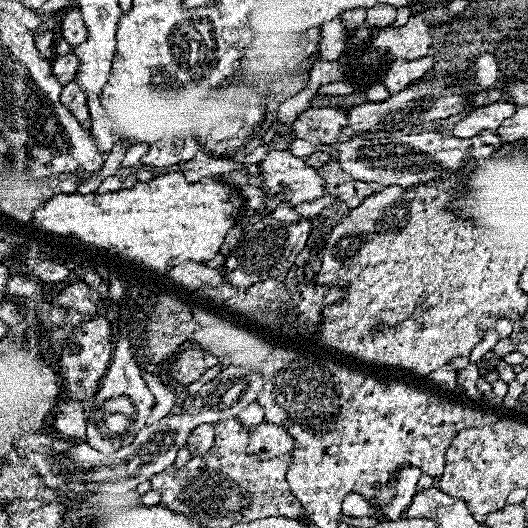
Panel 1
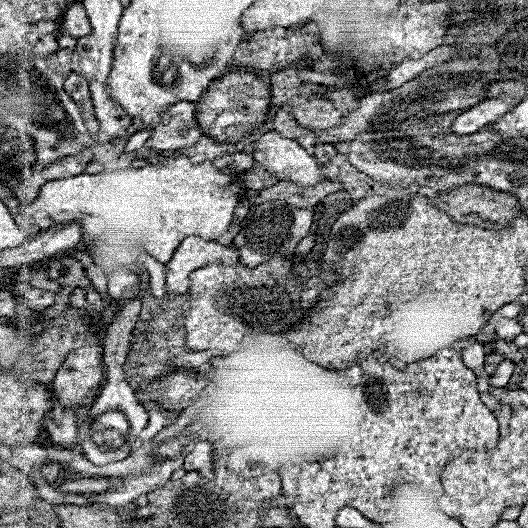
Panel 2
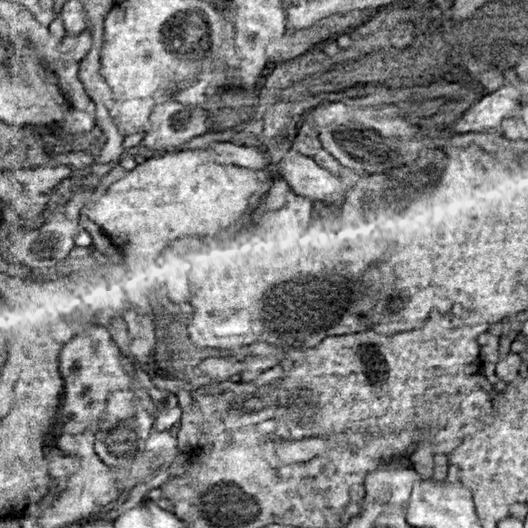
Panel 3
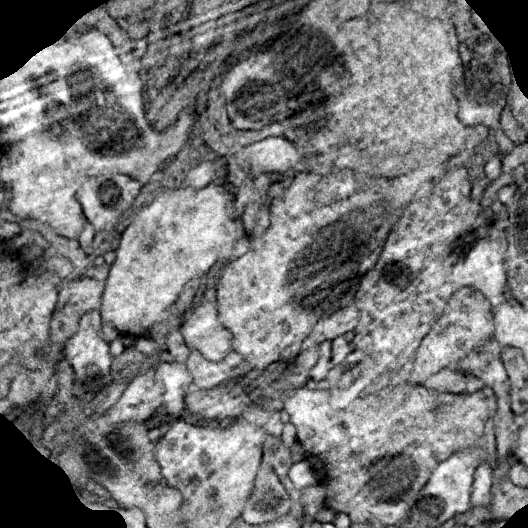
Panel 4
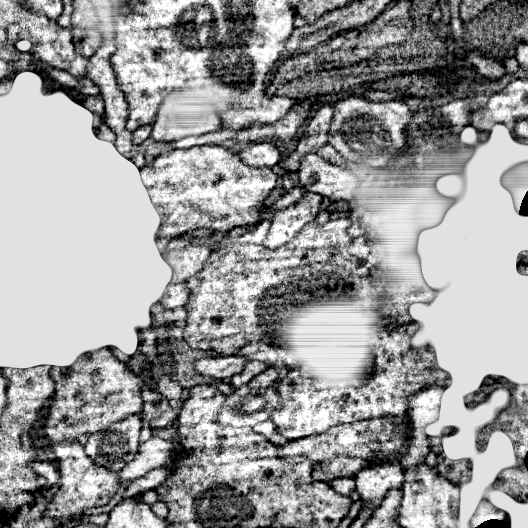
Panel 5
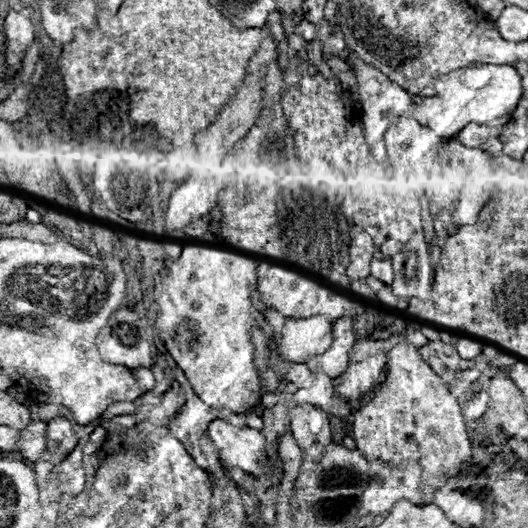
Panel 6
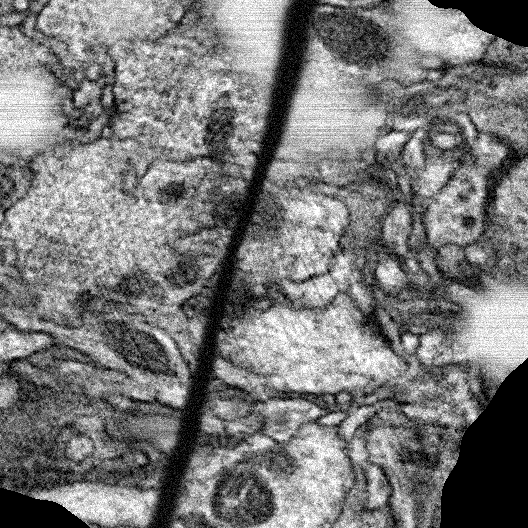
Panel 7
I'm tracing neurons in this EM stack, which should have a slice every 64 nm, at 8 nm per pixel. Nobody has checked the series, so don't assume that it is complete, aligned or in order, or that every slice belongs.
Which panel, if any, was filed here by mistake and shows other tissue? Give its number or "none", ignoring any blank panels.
none

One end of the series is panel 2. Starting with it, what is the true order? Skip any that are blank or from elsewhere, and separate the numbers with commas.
2, 1, 7, 3, 5, 4, 6

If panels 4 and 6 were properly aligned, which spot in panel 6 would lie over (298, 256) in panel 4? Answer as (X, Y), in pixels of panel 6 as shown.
(283, 250)

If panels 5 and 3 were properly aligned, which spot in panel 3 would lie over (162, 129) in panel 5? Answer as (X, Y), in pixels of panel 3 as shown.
(154, 132)

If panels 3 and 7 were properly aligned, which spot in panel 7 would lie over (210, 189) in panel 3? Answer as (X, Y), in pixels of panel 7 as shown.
(264, 347)

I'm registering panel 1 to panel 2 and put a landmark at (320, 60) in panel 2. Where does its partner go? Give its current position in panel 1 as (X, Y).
(317, 68)

